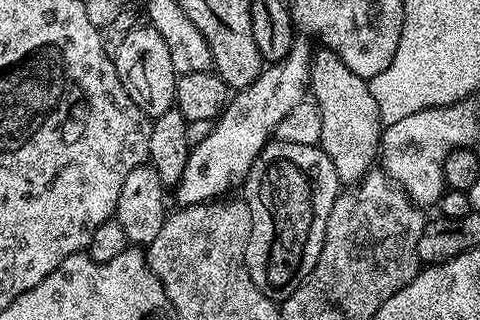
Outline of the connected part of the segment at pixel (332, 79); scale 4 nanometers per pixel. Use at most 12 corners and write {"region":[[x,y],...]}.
{"region":[[333,50],[311,57],[318,147],[339,183],[376,167],[384,122],[368,81]]}

